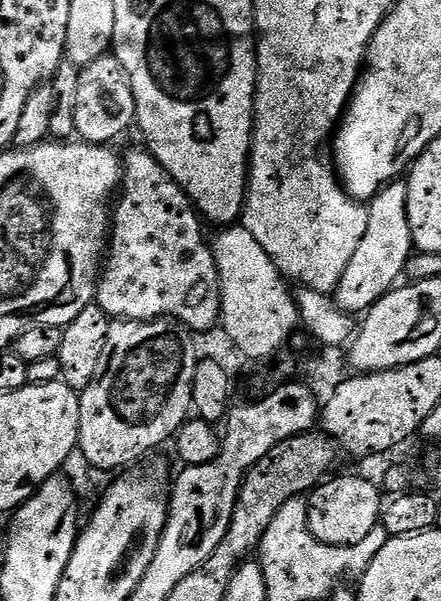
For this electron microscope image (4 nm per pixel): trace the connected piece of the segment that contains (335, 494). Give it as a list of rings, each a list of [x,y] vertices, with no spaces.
[[[335,474],[324,480],[306,497],[309,528],[318,540],[329,546],[351,548],[369,538],[369,530],[380,527],[385,496],[376,481],[375,485],[363,476],[339,475]]]

